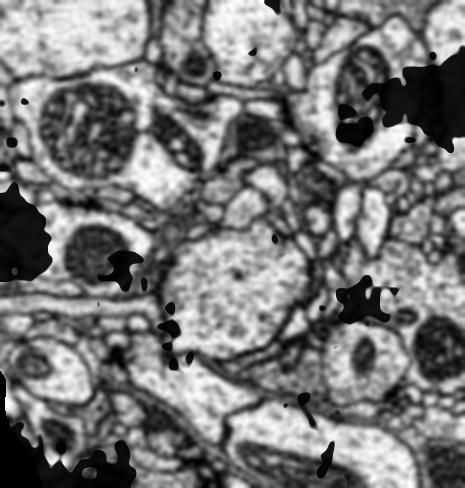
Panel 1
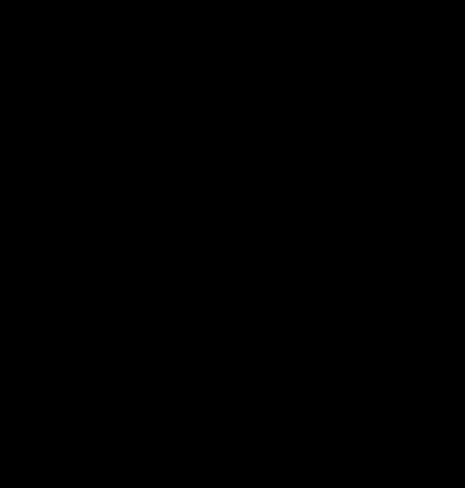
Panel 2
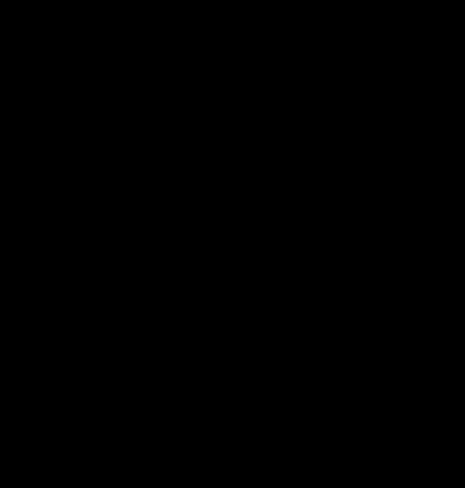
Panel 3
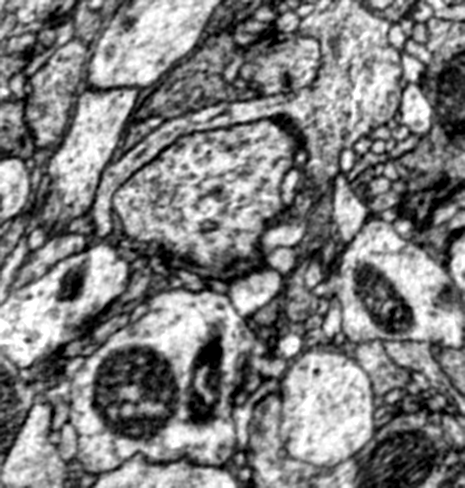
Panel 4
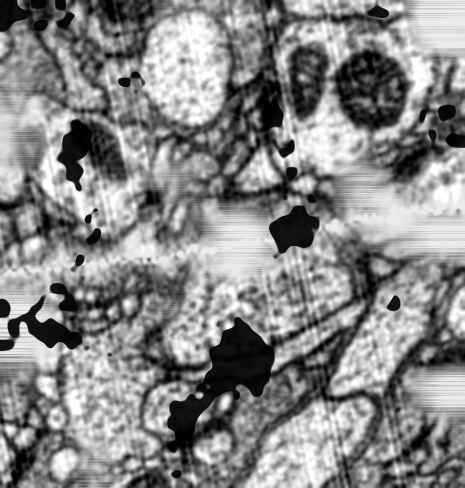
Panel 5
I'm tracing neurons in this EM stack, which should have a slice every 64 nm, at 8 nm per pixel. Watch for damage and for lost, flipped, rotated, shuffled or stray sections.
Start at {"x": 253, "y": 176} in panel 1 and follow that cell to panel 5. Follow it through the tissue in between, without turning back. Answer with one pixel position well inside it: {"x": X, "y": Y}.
{"x": 257, "y": 177}

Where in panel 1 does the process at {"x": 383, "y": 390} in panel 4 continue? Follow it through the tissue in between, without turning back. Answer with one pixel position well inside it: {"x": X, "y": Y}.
{"x": 314, "y": 34}

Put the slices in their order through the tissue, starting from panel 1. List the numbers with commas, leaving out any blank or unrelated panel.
1, 4, 5

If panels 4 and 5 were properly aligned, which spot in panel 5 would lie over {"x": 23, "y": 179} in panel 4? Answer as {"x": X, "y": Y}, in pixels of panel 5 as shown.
{"x": 456, "y": 319}

